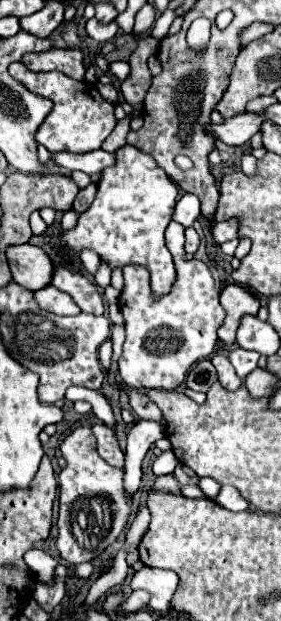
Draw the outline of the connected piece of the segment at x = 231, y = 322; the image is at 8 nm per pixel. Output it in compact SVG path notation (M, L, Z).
M227 285L221 291L221 305L223 305L227 317L225 317L225 323L219 327L217 333L219 333L219 339L223 343L233 345L235 343L235 331L239 327L241 317L257 315L261 303L245 287L241 287L241 285Z

